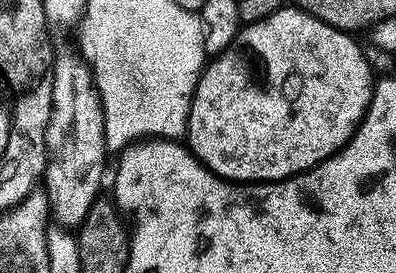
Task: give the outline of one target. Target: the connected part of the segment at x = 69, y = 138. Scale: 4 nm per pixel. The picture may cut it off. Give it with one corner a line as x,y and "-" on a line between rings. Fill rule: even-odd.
80,58
56,60
53,69
53,113
49,118
49,129
45,138
47,158
43,187
49,196
52,210
62,224
73,229
87,217
91,205
102,194
101,178
105,175
105,130
103,129
103,107
93,84
93,74

